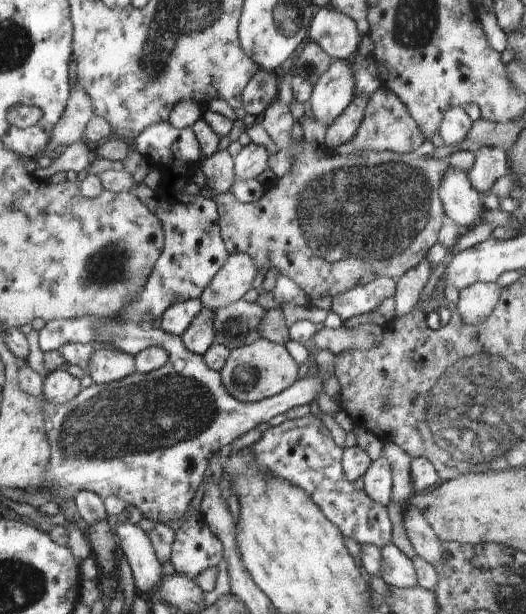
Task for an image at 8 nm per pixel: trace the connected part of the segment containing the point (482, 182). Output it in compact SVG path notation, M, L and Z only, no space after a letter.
M484 147L475 152L473 167L466 176L473 189L481 196L491 193L494 183L509 174L506 152L497 147Z

